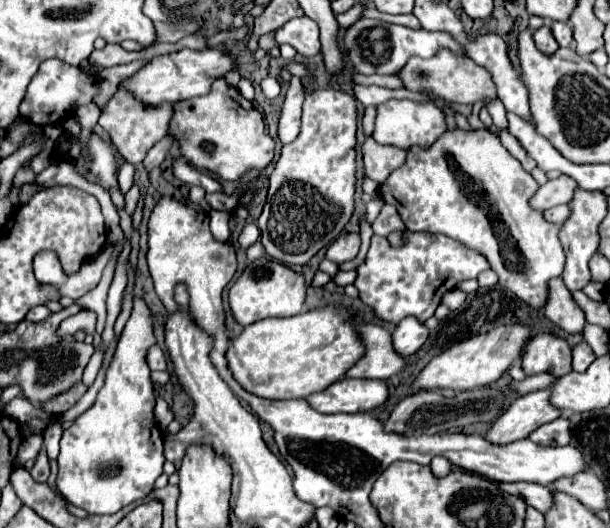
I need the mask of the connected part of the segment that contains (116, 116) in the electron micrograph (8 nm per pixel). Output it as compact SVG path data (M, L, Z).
M117 90L111 102L107 104L107 108L101 112L99 124L111 134L115 146L119 148L119 152L125 156L127 162L141 164L147 150L167 134L167 126L171 120L171 108L173 104L161 104L159 108L151 110L151 106L141 106L141 102L137 102L125 90Z

